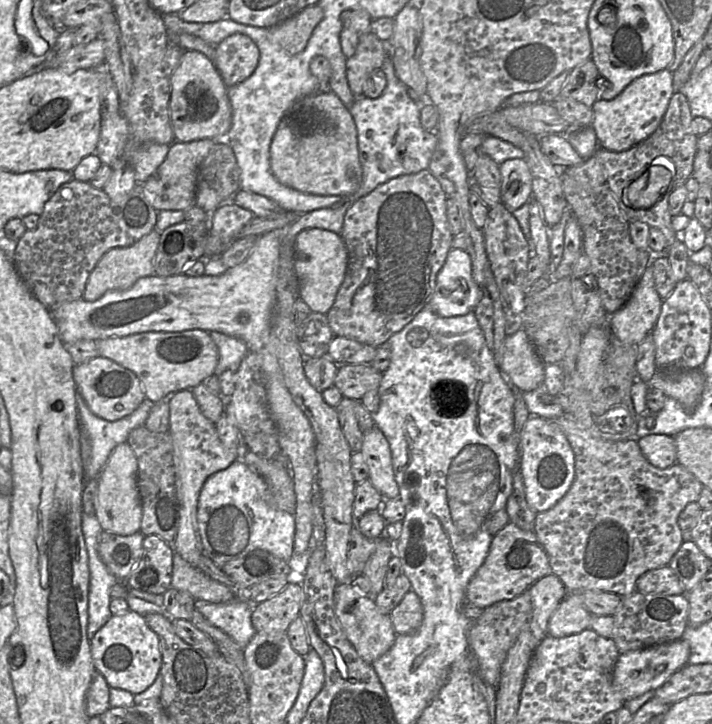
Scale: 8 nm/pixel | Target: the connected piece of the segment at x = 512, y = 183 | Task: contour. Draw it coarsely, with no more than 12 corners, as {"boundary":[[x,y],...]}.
{"boundary":[[523,159],[499,165],[502,202],[514,211],[532,199]]}

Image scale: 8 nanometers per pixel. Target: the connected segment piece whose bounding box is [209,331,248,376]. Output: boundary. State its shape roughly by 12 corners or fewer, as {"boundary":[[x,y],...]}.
{"boundary":[[216,331],[214,374],[236,371],[248,352],[238,338]]}

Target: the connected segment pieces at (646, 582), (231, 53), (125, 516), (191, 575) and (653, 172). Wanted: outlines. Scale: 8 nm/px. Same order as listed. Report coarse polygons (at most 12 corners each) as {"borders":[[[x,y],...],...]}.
{"borders":[[[668,565],[642,574],[641,593],[686,594]],[[236,33],[215,46],[214,64],[230,88],[258,66],[258,46]],[[127,442],[98,477],[102,530],[140,531],[138,463]],[[177,553],[171,587],[196,601],[229,602],[242,593],[211,579]],[[651,165],[628,188],[632,207],[648,209],[672,178]]]}

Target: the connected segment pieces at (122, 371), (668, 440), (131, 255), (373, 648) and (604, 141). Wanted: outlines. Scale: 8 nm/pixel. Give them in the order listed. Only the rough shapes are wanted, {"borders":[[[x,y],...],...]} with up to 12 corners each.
{"borders":[[[99,355],[74,365],[76,390],[107,421],[145,399],[132,371]],[[650,434],[637,439],[657,468],[676,463],[674,436]],[[161,233],[107,251],[89,275],[83,299],[127,290],[155,275]],[[351,584],[334,610],[348,640],[372,664],[394,644],[390,613]],[[666,68],[598,98],[598,146],[621,152],[659,126],[673,94]]]}

